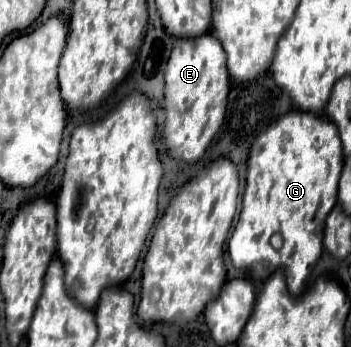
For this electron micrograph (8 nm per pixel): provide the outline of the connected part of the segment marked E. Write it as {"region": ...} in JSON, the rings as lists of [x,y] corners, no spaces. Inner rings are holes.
{"region":[[[205,33],[193,39],[177,39],[167,61],[165,71],[165,129],[163,139],[169,155],[195,163],[203,157],[205,149],[217,135],[229,93],[229,71],[225,67],[225,51],[213,33]]]}

